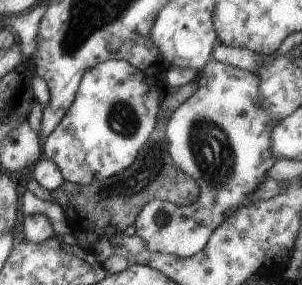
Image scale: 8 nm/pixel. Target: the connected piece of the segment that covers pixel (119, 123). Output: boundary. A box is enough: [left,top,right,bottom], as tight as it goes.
[40,59,162,185]

